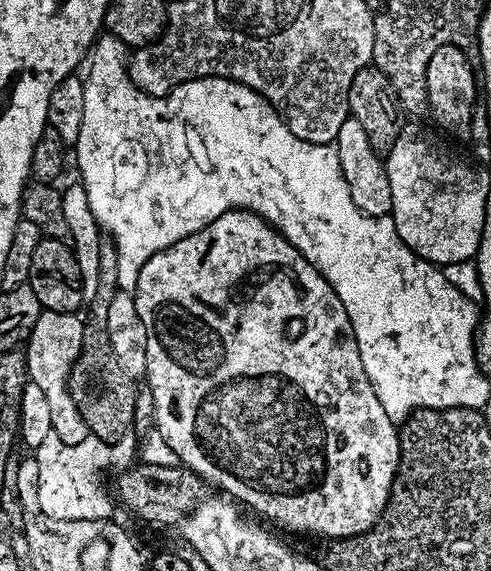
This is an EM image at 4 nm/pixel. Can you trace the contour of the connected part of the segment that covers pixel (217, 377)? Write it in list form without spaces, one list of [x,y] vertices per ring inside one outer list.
[[[224,212],[202,230],[154,254],[154,258],[150,258],[138,274],[134,297],[138,317],[146,328],[148,338],[146,387],[154,396],[154,428],[178,454],[185,468],[197,472],[205,485],[221,488],[224,491],[221,493],[227,494],[233,501],[249,504],[258,515],[273,520],[288,532],[325,536],[325,541],[331,542],[344,540],[347,536],[363,536],[376,525],[388,504],[396,468],[400,464],[400,433],[386,410],[382,410],[382,402],[378,402],[378,394],[374,394],[370,378],[366,378],[356,335],[341,299],[327,278],[282,233],[254,212]]]

